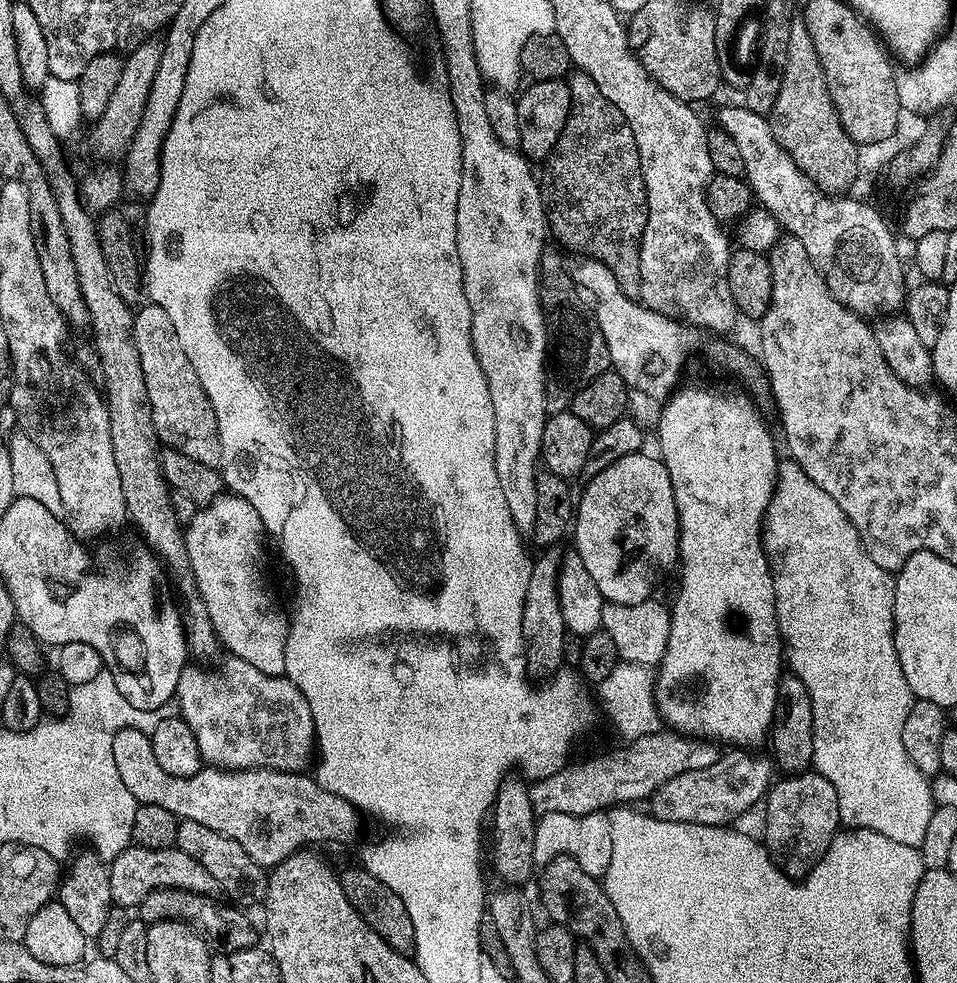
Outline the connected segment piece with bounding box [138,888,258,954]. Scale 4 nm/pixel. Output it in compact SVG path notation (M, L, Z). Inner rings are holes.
M167 888L148 895L140 903L138 916L145 925L157 924L160 920L173 920L186 924L220 954L257 947L256 928L252 925L251 918L244 913L247 911L241 910L235 903L221 900L211 896L199 896L186 890Z

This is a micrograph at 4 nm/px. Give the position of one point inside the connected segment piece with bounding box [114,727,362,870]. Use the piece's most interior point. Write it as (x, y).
(271, 814)

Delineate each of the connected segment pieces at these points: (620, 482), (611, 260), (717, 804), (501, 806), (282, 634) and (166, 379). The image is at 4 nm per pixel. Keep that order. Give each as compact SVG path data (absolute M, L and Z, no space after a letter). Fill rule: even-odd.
M641 450L630 454L626 458L618 458L618 462L614 462L610 466L606 466L606 470L602 470L602 474L591 477L587 481L588 485L584 488L584 493L579 493L578 503L574 508L574 536L576 532L576 544L574 551L580 555L586 570L590 574L590 578L594 578L594 586L598 586L598 590L602 593L605 601L610 604L637 604L643 600L649 599L653 595L652 592L656 588L656 583L667 574L673 571L674 565L678 560L680 551L680 519L678 518L678 510L674 502L674 490L670 486L670 474L666 470L664 461L655 455L647 456L647 451Z
M576 70L567 77L566 83L572 95L572 109L552 155L546 161L548 181L542 184L551 239L569 253L581 252L581 257L602 262L602 266L614 274L620 289L631 300L639 301L642 290L640 243L648 221L648 191L640 165L640 151L622 110L618 110L618 106L594 86L594 78Z
M728 750L721 754L718 759L714 762L714 766L705 766L703 770L688 770L686 774L678 774L678 778L670 778L666 783L658 786L656 791L652 793L650 797L650 808L651 815L655 816L657 820L669 820L670 822L682 822L685 826L703 826L706 828L722 828L731 825L733 822L731 820L736 820L739 818L743 812L748 812L752 807L759 805L761 801L765 799L768 795L769 788L772 787L774 783L774 761L771 755L764 754L764 756L756 756L760 754L753 754L748 750Z
M519 775L505 776L500 789L496 792L496 802L490 812L492 864L496 867L497 874L504 879L501 881L508 886L524 886L532 876L532 868L534 869L532 850L538 817L536 811L532 809L528 789L529 785Z
M222 494L213 504L203 505L184 533L196 589L202 602L206 602L221 645L231 655L242 658L242 662L250 662L254 670L282 676L290 620L268 593L268 584L260 569L264 540L264 523L258 518L258 510L240 494Z
M148 302L139 311L134 315L134 346L138 346L138 358L142 358L146 394L150 394L150 410L154 414L156 435L160 437L161 445L194 458L194 462L202 462L210 468L219 469L222 442L218 434L216 415L202 390L202 382L198 382L198 374L194 374L194 366L190 366L190 358L186 358L186 350L182 350L182 342L178 342L178 334L174 334L174 325L170 323L170 318L166 318L166 310L162 310L162 306Z

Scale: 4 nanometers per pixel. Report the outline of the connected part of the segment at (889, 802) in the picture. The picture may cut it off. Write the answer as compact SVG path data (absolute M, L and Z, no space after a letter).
M790 458L779 461L776 470L776 488L768 503L768 509L764 511L764 523L762 525L762 539L764 541L764 553L768 555L768 564L772 568L774 578L774 590L776 591L776 624L779 626L780 638L783 647L787 649L786 664L790 667L791 675L802 678L806 690L811 698L811 710L814 715L814 758L813 769L822 774L827 781L838 790L838 814L841 825L848 828L869 828L878 834L886 834L886 838L894 838L894 842L903 840L918 840L926 838L926 825L930 823L930 814L934 814L937 803L932 797L932 785L929 777L922 775L918 766L910 762L910 756L906 752L906 746L902 741L902 727L906 722L910 706L913 702L912 691L909 683L902 674L902 666L898 662L898 654L894 646L894 590L896 579L889 569L878 566L868 557L864 549L864 543L860 540L858 530L842 514L842 506L822 490L807 475L802 466L798 466Z

